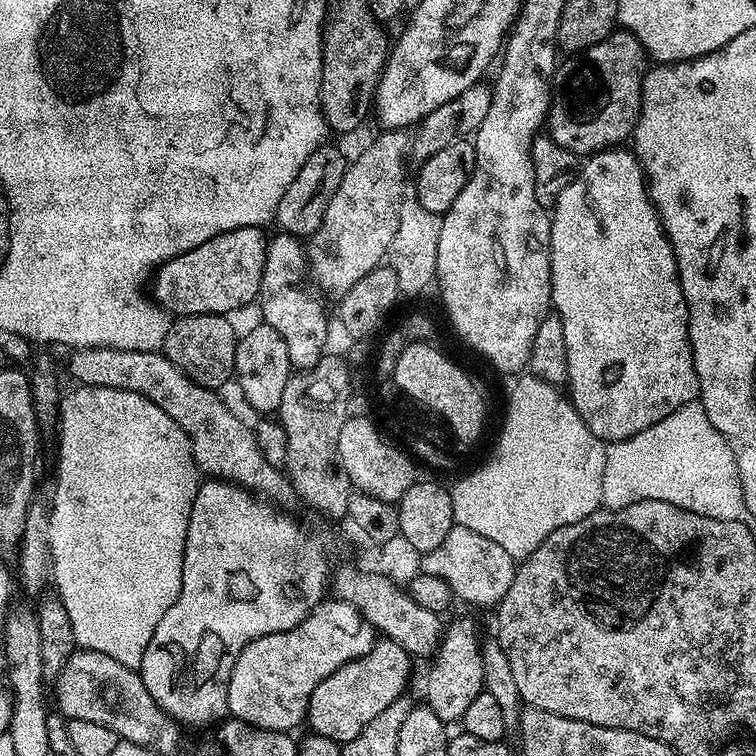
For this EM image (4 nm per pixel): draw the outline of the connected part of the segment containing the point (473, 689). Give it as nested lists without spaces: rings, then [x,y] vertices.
[[[464,616],[456,620],[452,625],[443,629],[440,637],[440,647],[431,657],[432,665],[428,668],[428,681],[424,684],[424,692],[428,695],[426,707],[434,710],[438,718],[445,726],[463,721],[466,710],[474,698],[484,691],[484,674],[482,672],[482,636],[479,636],[480,628]]]

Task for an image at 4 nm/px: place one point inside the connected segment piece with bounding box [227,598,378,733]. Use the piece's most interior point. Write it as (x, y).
(269, 689)

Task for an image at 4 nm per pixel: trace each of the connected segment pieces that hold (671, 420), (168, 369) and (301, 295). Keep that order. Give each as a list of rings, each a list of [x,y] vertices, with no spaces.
[[[693,402],[682,406],[654,426],[644,428],[642,434],[634,434],[626,440],[617,440],[607,445],[606,467],[602,470],[601,505],[605,509],[615,510],[643,500],[670,502],[670,506],[678,506],[706,518],[742,522],[746,525],[753,523],[754,518],[746,506],[734,450],[730,450],[726,438],[716,429],[714,422],[710,422],[703,404]]]
[[[137,346],[134,350],[118,350],[117,348],[78,348],[71,353],[72,356],[68,360],[68,372],[76,379],[75,383],[80,386],[89,388],[117,388],[123,392],[133,392],[134,394],[142,394],[146,398],[150,398],[150,402],[154,402],[154,406],[158,406],[161,410],[166,410],[166,414],[170,414],[170,418],[174,418],[174,422],[178,422],[178,426],[182,426],[182,430],[186,430],[186,434],[192,443],[192,457],[197,468],[205,477],[215,478],[218,480],[229,480],[232,484],[238,484],[242,488],[255,492],[261,498],[267,498],[269,501],[275,502],[280,506],[288,506],[284,504],[297,503],[298,497],[292,491],[292,481],[281,469],[270,466],[270,462],[266,462],[266,457],[262,455],[262,450],[258,450],[258,442],[256,441],[256,433],[251,427],[248,428],[219,400],[217,393],[213,389],[202,386],[198,382],[194,382],[182,370],[178,370],[178,366],[174,366],[172,362],[164,357],[163,351],[143,352],[143,347]]]
[[[276,234],[276,237],[273,235],[269,239],[258,305],[260,304],[260,312],[264,315],[261,316],[263,323],[274,326],[274,330],[278,330],[278,334],[282,336],[286,354],[296,370],[313,368],[326,354],[324,343],[328,340],[328,316],[324,313],[323,302],[319,300],[321,297],[306,283],[307,267],[308,253],[297,237]]]

